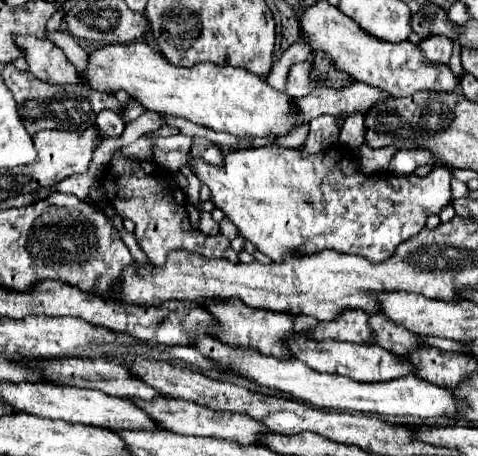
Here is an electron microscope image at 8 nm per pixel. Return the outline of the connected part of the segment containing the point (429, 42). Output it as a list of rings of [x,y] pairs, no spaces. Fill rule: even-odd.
[[[430,36],[420,42],[420,48],[426,52],[426,58],[438,64],[448,64],[452,56],[452,40],[446,36]]]

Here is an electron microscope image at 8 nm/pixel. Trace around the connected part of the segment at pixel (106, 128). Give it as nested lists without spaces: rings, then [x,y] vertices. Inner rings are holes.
[[[102,110],[96,118],[96,124],[102,128],[102,134],[110,136],[110,138],[118,138],[124,130],[124,122],[112,110]]]

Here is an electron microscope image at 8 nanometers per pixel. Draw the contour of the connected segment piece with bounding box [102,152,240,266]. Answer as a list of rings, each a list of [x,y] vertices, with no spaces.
[[[116,152],[114,158],[110,160],[106,180],[102,182],[102,186],[110,200],[118,198],[118,214],[122,218],[130,218],[136,224],[134,236],[138,238],[140,248],[146,252],[148,260],[154,266],[164,266],[168,254],[174,250],[188,250],[204,258],[224,258],[230,262],[240,262],[238,252],[232,250],[230,240],[226,236],[222,236],[221,233],[208,236],[190,226],[184,206],[186,204],[184,192],[174,184],[172,174],[164,172],[160,166],[156,166],[156,162],[148,160],[132,162]]]

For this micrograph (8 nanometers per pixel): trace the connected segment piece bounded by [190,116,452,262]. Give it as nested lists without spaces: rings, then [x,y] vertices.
[[[318,116],[318,118],[314,118],[312,122],[310,122],[310,132],[308,132],[308,138],[306,138],[306,142],[298,148],[298,150],[294,150],[294,148],[280,148],[280,146],[274,146],[274,144],[270,144],[270,146],[262,146],[262,148],[244,148],[244,150],[236,150],[236,152],[232,152],[232,154],[228,154],[226,156],[226,164],[222,166],[222,168],[218,168],[218,166],[210,166],[210,164],[206,164],[204,160],[192,160],[190,158],[190,164],[192,164],[192,172],[200,178],[200,182],[202,184],[206,184],[210,190],[212,190],[212,201],[208,200],[204,202],[204,210],[206,212],[212,212],[214,210],[214,204],[218,206],[218,208],[222,208],[224,210],[224,214],[236,224],[236,228],[238,228],[238,232],[248,240],[248,242],[252,242],[262,254],[266,254],[266,256],[270,256],[274,262],[282,262],[286,256],[310,256],[310,254],[316,254],[316,252],[322,252],[324,248],[330,248],[330,250],[336,250],[336,252],[346,252],[346,254],[358,254],[358,256],[364,256],[364,258],[368,258],[368,260],[372,260],[372,262],[382,262],[382,260],[388,260],[392,254],[394,254],[394,250],[402,244],[402,242],[406,242],[410,236],[414,236],[416,232],[420,232],[422,230],[422,226],[426,224],[426,218],[430,216],[430,214],[438,214],[440,212],[440,208],[444,208],[444,206],[448,206],[448,202],[450,202],[450,198],[452,198],[452,194],[450,194],[450,168],[446,168],[446,166],[434,166],[434,170],[428,174],[428,176],[424,176],[424,178],[420,178],[420,176],[416,176],[416,174],[410,174],[410,176],[364,176],[364,174],[360,174],[358,170],[356,170],[356,162],[354,162],[354,156],[350,154],[350,150],[346,150],[344,146],[334,146],[334,148],[330,148],[332,144],[336,144],[338,142],[338,134],[340,134],[340,130],[342,130],[342,124],[340,124],[340,118],[338,116]]]

